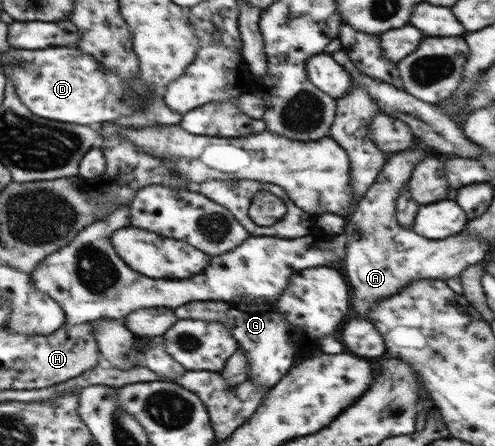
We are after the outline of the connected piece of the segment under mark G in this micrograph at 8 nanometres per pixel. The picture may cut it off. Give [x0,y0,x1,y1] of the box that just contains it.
[174,301,297,389]

